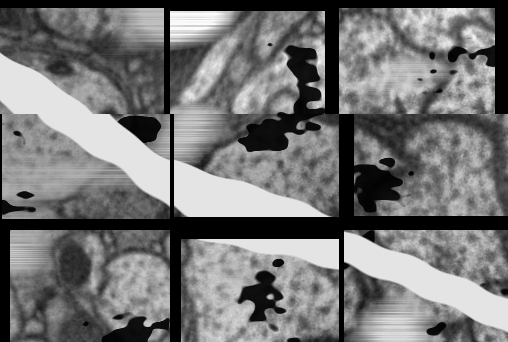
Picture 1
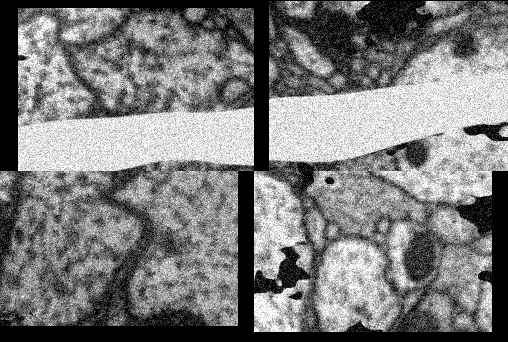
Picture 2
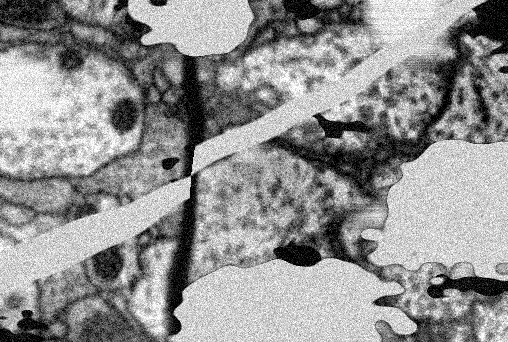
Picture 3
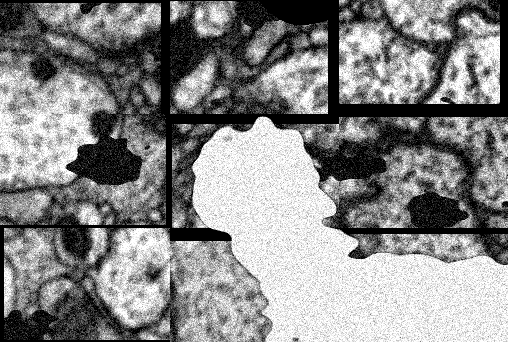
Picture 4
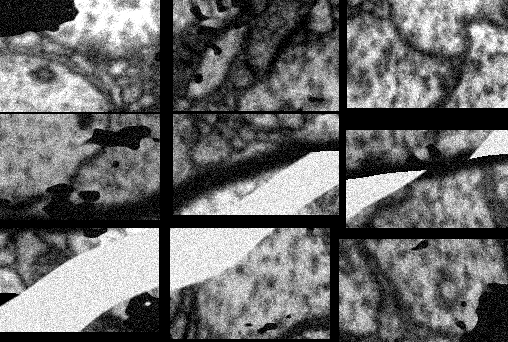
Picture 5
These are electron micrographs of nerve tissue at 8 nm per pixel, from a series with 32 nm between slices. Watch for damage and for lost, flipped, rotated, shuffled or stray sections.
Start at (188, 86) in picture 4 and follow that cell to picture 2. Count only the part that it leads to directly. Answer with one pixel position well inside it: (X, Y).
(306, 54)

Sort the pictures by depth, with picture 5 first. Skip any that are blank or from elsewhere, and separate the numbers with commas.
5, 1, 2, 3, 4

